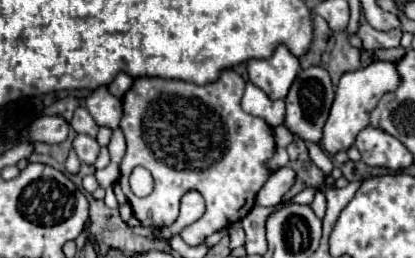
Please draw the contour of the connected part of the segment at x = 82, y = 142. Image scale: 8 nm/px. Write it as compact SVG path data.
M77 135L73 139L73 149L77 151L77 155L83 163L95 163L95 159L99 155L99 143L89 135Z

